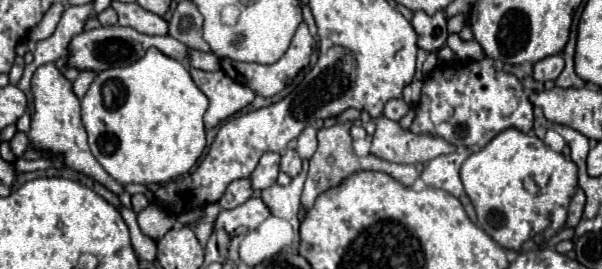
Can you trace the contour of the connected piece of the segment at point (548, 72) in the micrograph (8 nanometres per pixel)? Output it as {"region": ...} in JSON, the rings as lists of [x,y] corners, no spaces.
{"region":[[[554,54],[554,56],[546,56],[542,60],[538,60],[534,64],[534,78],[538,82],[546,82],[546,80],[556,80],[558,74],[562,72],[564,68],[564,60],[560,54]]]}

